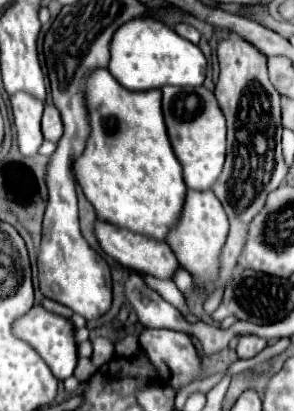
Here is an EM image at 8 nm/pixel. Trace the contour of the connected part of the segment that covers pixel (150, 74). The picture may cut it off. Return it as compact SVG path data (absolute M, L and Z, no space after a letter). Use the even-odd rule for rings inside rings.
M148 17L132 19L124 23L110 43L110 65L108 71L114 79L130 89L130 91L148 91L160 89L164 85L178 85L178 87L200 87L206 75L206 57L198 45L190 43L188 39L180 37L174 29L166 27Z

